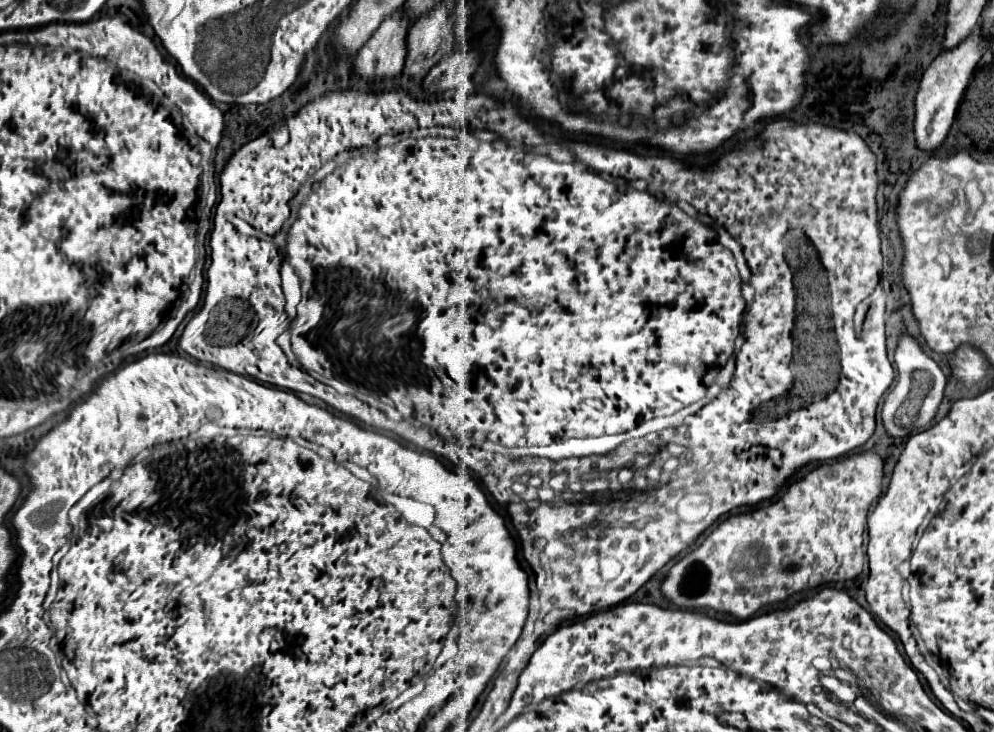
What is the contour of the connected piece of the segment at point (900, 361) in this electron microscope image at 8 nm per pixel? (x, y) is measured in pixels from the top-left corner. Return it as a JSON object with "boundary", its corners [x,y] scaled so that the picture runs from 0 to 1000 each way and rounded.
{"boundary":[[[908,455],[902,466],[900,477],[900,499],[902,499],[902,520],[894,531],[888,559],[886,559],[886,572],[888,583],[894,597],[912,597],[921,592],[923,586],[935,581],[943,564],[943,556],[949,545],[949,531],[953,526],[953,515],[943,499],[939,488],[935,488],[929,477],[929,471],[914,455]]]}

